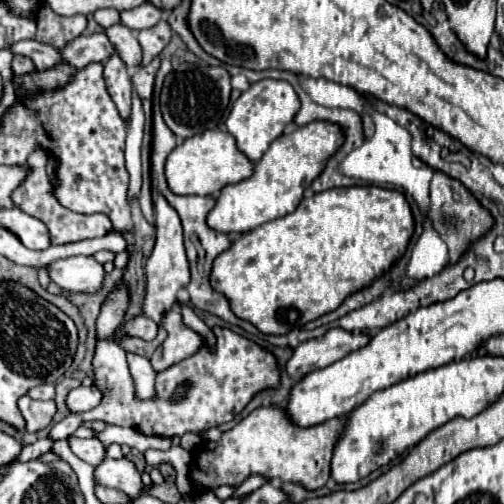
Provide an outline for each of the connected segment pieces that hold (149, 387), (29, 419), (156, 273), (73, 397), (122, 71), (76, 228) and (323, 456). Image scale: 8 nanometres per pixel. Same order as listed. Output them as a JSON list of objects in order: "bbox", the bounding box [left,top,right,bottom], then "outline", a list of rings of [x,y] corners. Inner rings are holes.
[{"bbox":[127,353,155,400],"outline":[[[127,353],[127,363],[129,363],[129,371],[135,379],[135,391],[139,395],[139,400],[153,399],[155,393],[155,371],[149,363],[149,359],[135,355],[135,353]]]},{"bbox":[17,395,55,433],"outline":[[[23,395],[17,405],[25,419],[25,427],[31,433],[47,427],[55,415],[55,401],[35,401],[29,395]]]},{"bbox":[141,195,189,323],"outline":[[[157,195],[157,201],[155,201],[155,229],[157,229],[155,247],[145,265],[147,293],[141,303],[141,311],[143,311],[143,315],[147,315],[155,323],[159,323],[159,319],[163,317],[163,311],[167,311],[175,305],[177,291],[189,283],[189,263],[185,257],[185,247],[183,247],[181,219],[179,219],[179,215],[175,215],[175,209],[163,199],[163,195]]]},{"bbox":[67,387,99,413],"outline":[[[77,387],[77,389],[71,389],[69,395],[67,395],[67,409],[71,413],[83,413],[83,411],[89,411],[93,407],[99,405],[99,389],[97,387]]]},{"bbox":[103,55,133,119],"outline":[[[111,55],[105,61],[105,71],[103,71],[107,89],[111,99],[115,101],[119,113],[123,115],[123,119],[129,119],[131,113],[131,93],[133,93],[133,85],[131,85],[131,75],[125,67],[125,63],[121,61],[119,55]]]},{"bbox":[11,151,111,245],"outline":[[[33,151],[31,159],[29,159],[29,175],[25,177],[25,181],[13,191],[11,195],[15,207],[19,207],[21,211],[37,217],[39,221],[43,221],[49,229],[51,235],[51,245],[63,245],[63,243],[75,243],[75,241],[83,241],[89,237],[103,237],[111,231],[111,219],[103,213],[97,215],[75,215],[73,211],[67,211],[61,203],[55,203],[55,199],[51,199],[51,183],[47,183],[47,153],[45,151]]]},{"bbox":[189,407,345,491],"outline":[[[259,407],[241,419],[233,429],[223,431],[219,443],[205,443],[193,451],[189,467],[189,481],[193,491],[213,491],[221,485],[237,487],[251,475],[263,475],[265,479],[279,477],[291,481],[307,491],[321,489],[331,475],[331,455],[339,439],[345,419],[337,417],[315,427],[297,427],[289,421],[281,407]]]}]

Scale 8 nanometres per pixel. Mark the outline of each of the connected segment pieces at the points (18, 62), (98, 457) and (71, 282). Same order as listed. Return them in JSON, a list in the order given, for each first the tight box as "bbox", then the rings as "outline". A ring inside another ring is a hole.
[{"bbox":[11,55,37,75],"outline":[[[15,55],[13,61],[11,61],[11,69],[15,75],[21,75],[21,73],[33,73],[37,67],[33,65],[33,61],[29,57],[23,57],[23,55]]]},{"bbox":[69,435,105,465],"outline":[[[71,435],[69,437],[69,447],[79,459],[83,459],[91,465],[99,465],[105,457],[105,449],[101,447],[101,443],[97,439],[77,439],[77,437]]]},{"bbox":[47,255,105,293],"outline":[[[71,255],[47,265],[49,279],[71,293],[93,293],[103,285],[105,273],[93,257]]]}]

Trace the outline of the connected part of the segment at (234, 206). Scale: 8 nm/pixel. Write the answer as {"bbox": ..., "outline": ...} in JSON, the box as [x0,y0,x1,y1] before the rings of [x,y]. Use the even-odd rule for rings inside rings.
{"bbox":[207,123,343,233],"outline":[[[309,123],[289,135],[281,135],[255,163],[249,179],[221,189],[215,207],[207,215],[207,225],[219,233],[247,233],[267,221],[289,215],[303,199],[303,191],[319,177],[323,163],[335,153],[339,143],[343,143],[343,135],[331,123]]]}

